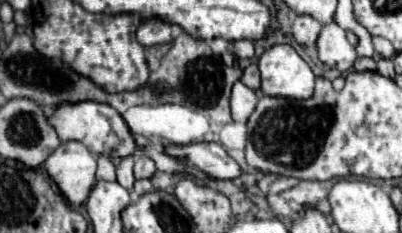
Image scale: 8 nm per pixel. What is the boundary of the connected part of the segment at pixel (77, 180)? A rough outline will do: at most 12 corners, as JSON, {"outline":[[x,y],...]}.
{"outline":[[62,143],[44,163],[78,209],[96,185],[96,157]]}

